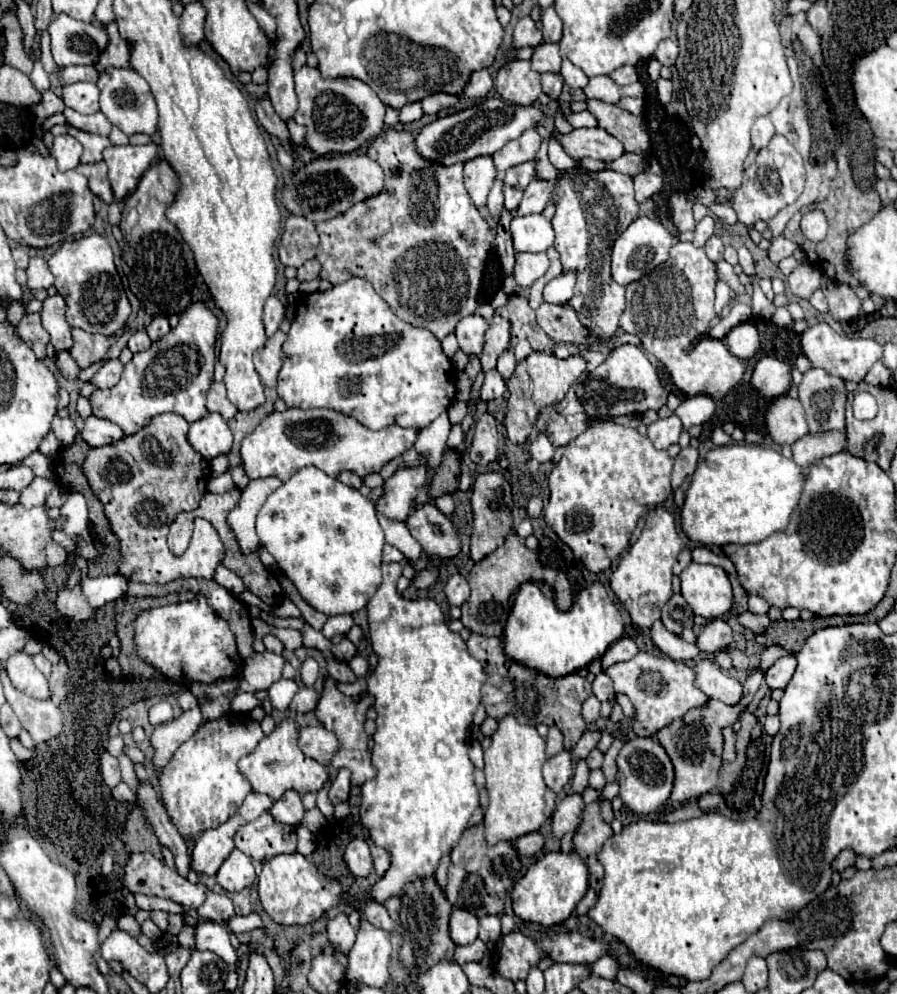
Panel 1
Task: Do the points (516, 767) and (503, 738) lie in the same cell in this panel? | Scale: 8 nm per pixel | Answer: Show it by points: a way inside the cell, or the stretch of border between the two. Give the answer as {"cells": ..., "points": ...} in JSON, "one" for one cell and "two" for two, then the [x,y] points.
{"cells":"one","points":[[514,751]]}

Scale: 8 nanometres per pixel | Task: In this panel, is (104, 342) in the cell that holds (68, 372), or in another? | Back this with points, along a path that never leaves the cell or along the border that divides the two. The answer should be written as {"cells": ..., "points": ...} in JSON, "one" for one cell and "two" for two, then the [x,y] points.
{"cells":"two","points":[[69,350],[70,355],[72,355],[72,357],[78,362],[78,365],[80,366],[81,370]]}

